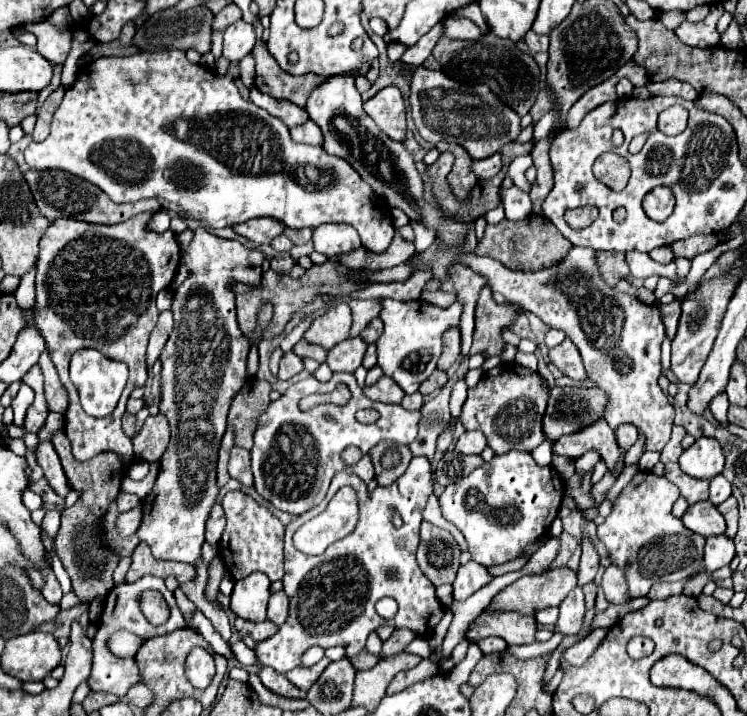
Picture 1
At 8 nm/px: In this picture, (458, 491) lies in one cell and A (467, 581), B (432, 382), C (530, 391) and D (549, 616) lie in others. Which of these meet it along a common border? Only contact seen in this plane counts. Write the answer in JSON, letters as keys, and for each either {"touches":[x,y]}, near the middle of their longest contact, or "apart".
{"A":{"touches":[479,563]},"B":"apart","C":{"touches":[512,450]},"D":"apart"}

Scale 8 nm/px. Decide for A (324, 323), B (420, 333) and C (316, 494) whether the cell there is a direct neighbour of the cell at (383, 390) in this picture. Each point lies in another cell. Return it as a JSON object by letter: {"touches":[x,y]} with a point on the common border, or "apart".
{"A":"apart","B":{"touches":[396,383]},"C":{"touches":[378,400]}}

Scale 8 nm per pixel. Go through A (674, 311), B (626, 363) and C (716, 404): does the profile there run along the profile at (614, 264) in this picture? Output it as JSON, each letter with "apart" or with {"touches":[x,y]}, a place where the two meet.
{"A":"apart","B":{"touches":[599,272]},"C":"apart"}

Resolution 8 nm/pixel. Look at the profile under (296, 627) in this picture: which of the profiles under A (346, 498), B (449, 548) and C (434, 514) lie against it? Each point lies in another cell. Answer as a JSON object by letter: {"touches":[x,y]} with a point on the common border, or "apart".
{"A":{"touches":[325,509]},"B":{"touches":[417,561]},"C":{"touches":[424,506]}}

